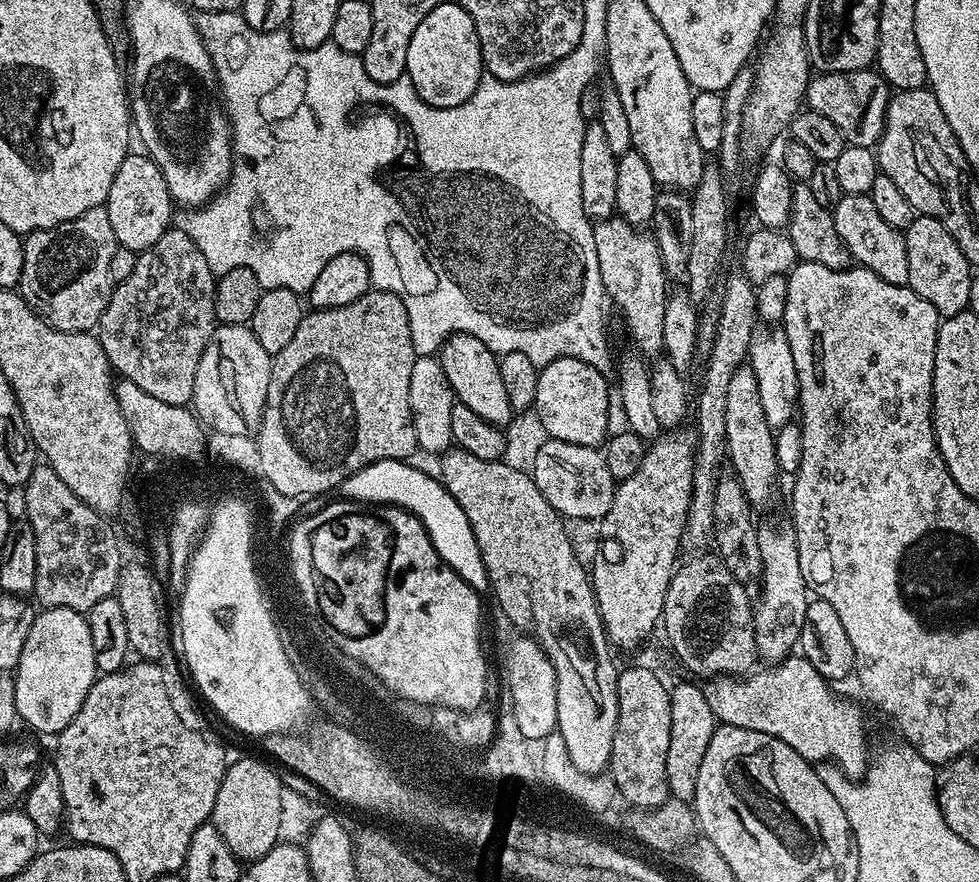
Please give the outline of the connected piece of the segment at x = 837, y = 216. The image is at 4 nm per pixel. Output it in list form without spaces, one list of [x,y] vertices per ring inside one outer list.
[[[867,194],[862,196],[841,196],[836,207],[832,209],[834,230],[838,230],[838,238],[848,248],[853,261],[859,267],[868,268],[878,278],[886,278],[886,282],[907,285],[910,278],[910,261],[906,258],[906,242],[903,231],[888,225],[878,214],[874,202]]]

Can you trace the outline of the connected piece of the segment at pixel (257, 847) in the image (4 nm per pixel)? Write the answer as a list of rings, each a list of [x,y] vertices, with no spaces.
[[[236,760],[229,763],[222,778],[222,786],[218,786],[218,798],[214,798],[214,810],[210,822],[217,828],[218,834],[226,842],[226,846],[240,862],[261,860],[280,840],[279,822],[281,821],[282,785],[275,767],[263,764],[260,760]]]

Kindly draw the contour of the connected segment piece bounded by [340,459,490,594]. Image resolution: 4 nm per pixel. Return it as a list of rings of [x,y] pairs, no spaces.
[[[394,459],[372,463],[343,481],[340,487],[341,495],[345,499],[357,500],[363,504],[400,507],[414,513],[427,530],[428,537],[439,556],[472,589],[481,594],[485,593],[490,586],[489,576],[486,574],[481,550],[475,541],[466,514],[435,475],[430,476],[410,465],[407,461]]]

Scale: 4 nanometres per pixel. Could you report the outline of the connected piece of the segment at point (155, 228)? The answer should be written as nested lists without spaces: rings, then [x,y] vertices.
[[[147,154],[139,155],[128,155],[122,166],[118,166],[106,205],[117,245],[137,254],[154,246],[154,242],[158,242],[158,238],[162,238],[162,234],[166,234],[174,224],[174,201],[166,186],[166,178],[162,178],[162,170],[158,170]]]

